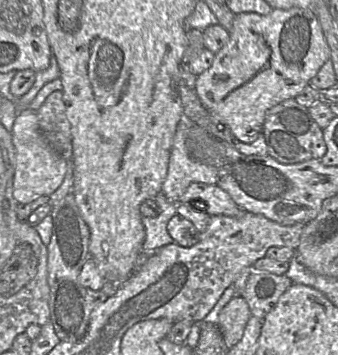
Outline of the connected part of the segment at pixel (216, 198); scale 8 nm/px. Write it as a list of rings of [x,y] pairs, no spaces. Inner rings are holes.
[[[191,183],[181,195],[179,203],[192,205],[195,201],[202,201],[205,204],[204,211],[210,216],[240,217],[246,212],[216,184]]]

